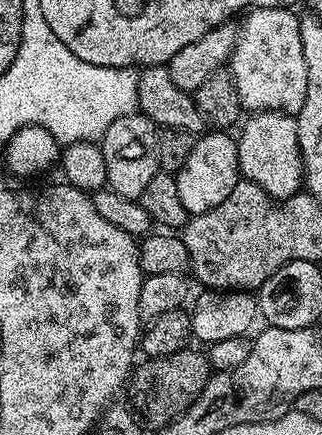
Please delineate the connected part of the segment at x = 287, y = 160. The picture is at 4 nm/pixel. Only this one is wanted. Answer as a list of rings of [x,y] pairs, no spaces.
[[[259,110],[244,119],[240,130],[237,151],[242,175],[278,200],[302,193],[305,169],[299,152],[296,117],[280,110]]]

